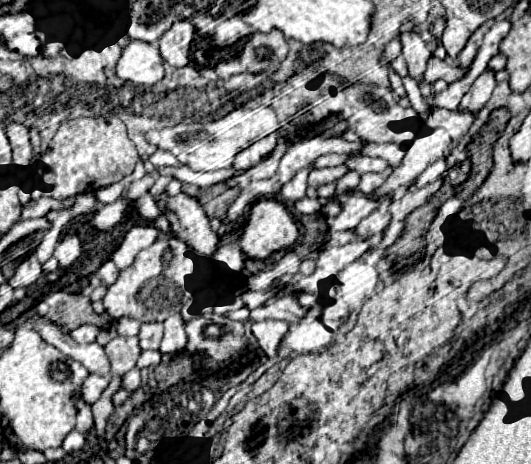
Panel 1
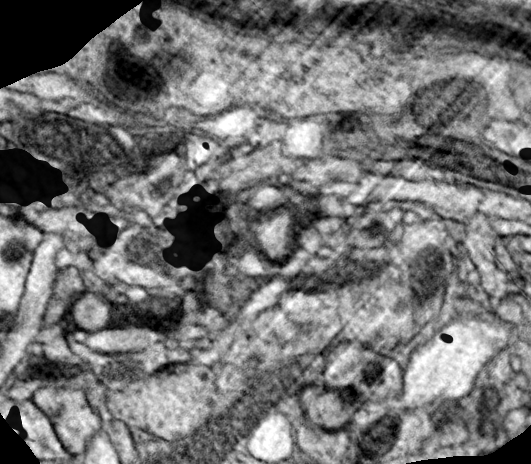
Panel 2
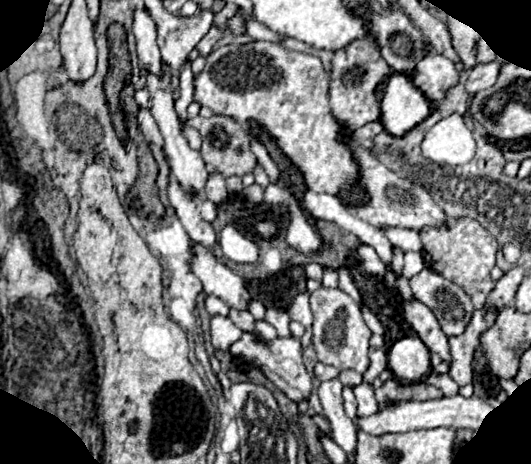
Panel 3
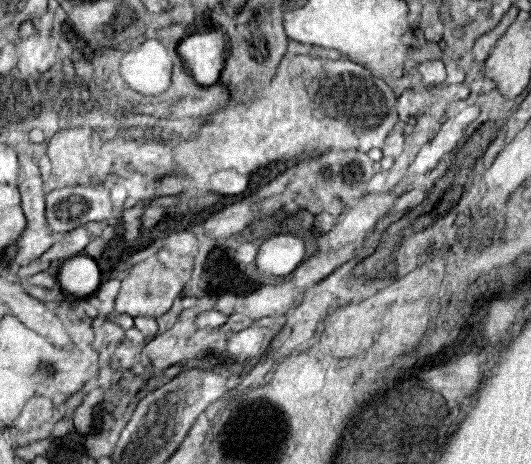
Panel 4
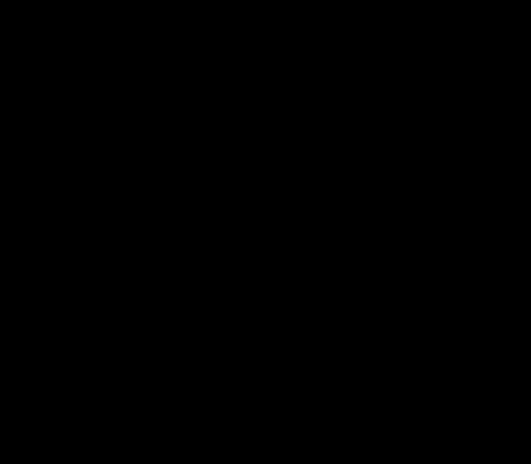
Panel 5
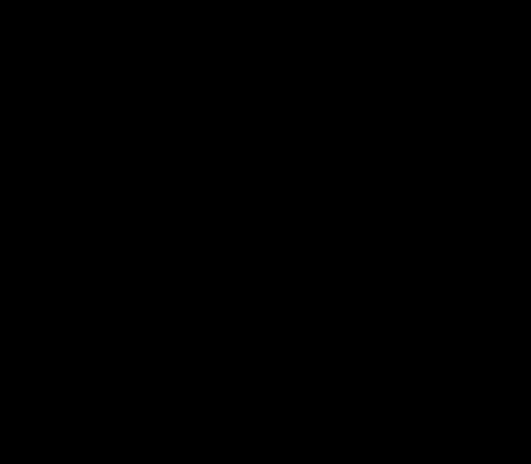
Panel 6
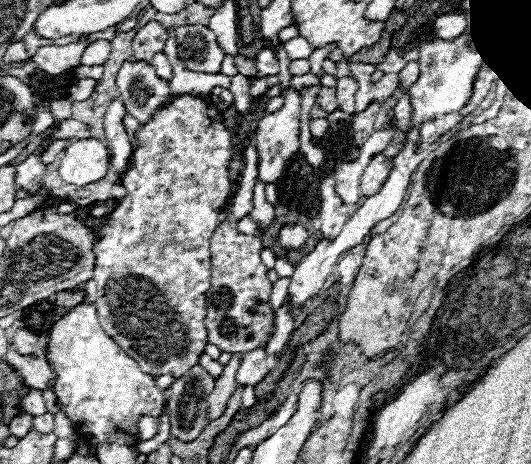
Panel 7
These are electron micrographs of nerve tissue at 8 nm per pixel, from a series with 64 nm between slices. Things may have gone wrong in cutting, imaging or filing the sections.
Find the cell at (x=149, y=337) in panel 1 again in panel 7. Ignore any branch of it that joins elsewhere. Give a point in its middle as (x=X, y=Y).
(x=328, y=102)

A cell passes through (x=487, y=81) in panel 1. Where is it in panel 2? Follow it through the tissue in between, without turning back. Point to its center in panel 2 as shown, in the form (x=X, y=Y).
(x=495, y=205)

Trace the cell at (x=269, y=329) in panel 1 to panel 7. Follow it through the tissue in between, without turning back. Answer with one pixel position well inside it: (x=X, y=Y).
(x=376, y=173)

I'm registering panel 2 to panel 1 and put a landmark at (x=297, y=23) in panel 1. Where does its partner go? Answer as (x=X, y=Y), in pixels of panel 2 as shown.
(x=419, y=378)

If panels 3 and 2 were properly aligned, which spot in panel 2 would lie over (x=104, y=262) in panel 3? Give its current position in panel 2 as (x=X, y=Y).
(x=304, y=73)

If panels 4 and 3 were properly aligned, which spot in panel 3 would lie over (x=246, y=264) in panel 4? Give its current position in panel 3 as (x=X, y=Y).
(x=267, y=269)

